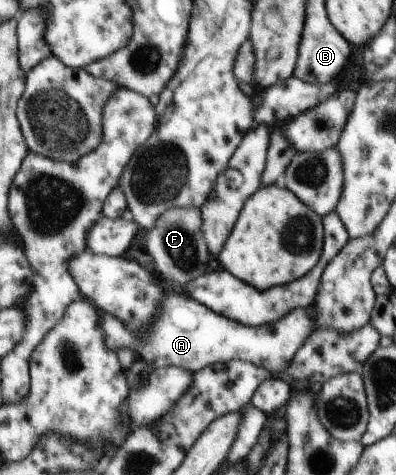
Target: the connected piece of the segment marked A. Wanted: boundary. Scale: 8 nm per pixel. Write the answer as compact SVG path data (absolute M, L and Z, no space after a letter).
M170 294L158 304L152 322L148 322L146 332L134 334L126 328L126 323L114 315L99 312L102 330L106 334L106 346L110 350L128 348L137 360L142 360L150 368L168 368L178 366L195 373L201 368L230 360L244 360L256 366L266 368L272 374L282 372L298 348L316 330L314 308L296 308L280 318L274 324L264 326L246 326L226 316L216 314L211 308L200 304L194 298L185 298L180 294Z

